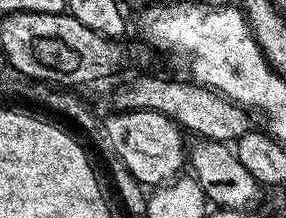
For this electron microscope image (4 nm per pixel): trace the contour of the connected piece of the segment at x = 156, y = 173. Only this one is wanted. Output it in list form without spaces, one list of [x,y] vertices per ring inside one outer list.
[[[154,110],[111,113],[108,120],[108,140],[112,143],[115,159],[125,164],[126,170],[143,186],[159,186],[169,183],[181,175],[186,168],[186,139],[176,121],[158,114]]]

